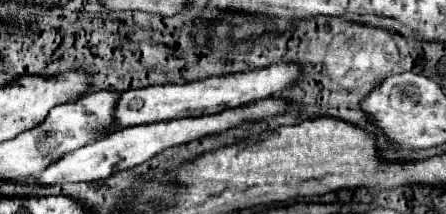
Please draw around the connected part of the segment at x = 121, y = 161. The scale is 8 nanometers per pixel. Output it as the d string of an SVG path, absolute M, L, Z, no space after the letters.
M266 98L260 102L254 102L252 106L242 106L238 110L224 110L222 114L214 114L214 116L204 116L204 118L180 118L174 122L158 122L158 124L146 124L146 126L130 126L130 128L122 128L122 130L114 130L110 134L106 134L100 140L94 140L78 150L72 150L68 154L64 154L62 158L58 158L58 162L50 164L38 178L34 178L34 184L38 186L56 186L56 184L66 184L66 182L96 182L96 180L104 180L108 176L112 176L112 172L120 172L120 170L128 170L134 168L146 160L150 160L152 156L156 156L158 152L190 142L190 140L198 140L202 136L214 134L214 132L222 132L228 130L244 120L258 120L258 118L268 118L268 116L278 116L284 114L288 108L288 104L284 100L276 100L276 98Z

